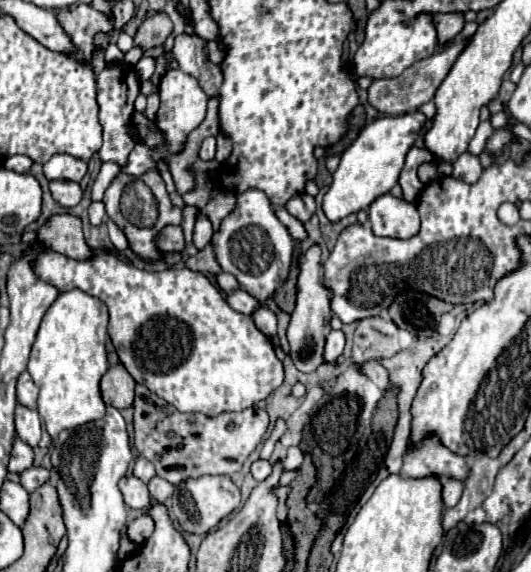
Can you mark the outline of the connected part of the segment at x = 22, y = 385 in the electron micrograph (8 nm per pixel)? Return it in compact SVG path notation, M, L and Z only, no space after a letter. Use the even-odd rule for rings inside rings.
M22 372L18 376L18 384L16 384L16 396L18 402L22 402L24 406L36 408L36 396L38 396L38 386L34 386L32 378L28 372Z

